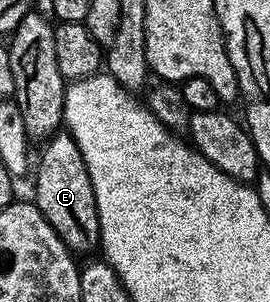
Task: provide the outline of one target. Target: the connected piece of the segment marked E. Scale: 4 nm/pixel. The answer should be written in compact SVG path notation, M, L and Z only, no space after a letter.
M58 133L48 140L45 152L41 160L36 160L35 173L37 169L37 197L35 204L45 215L45 220L55 229L57 236L63 241L63 245L73 253L74 256L89 255L95 252L101 245L101 226L97 216L97 202L95 201L95 189L91 185L91 177L87 173L87 165L75 145L73 136L68 133Z

